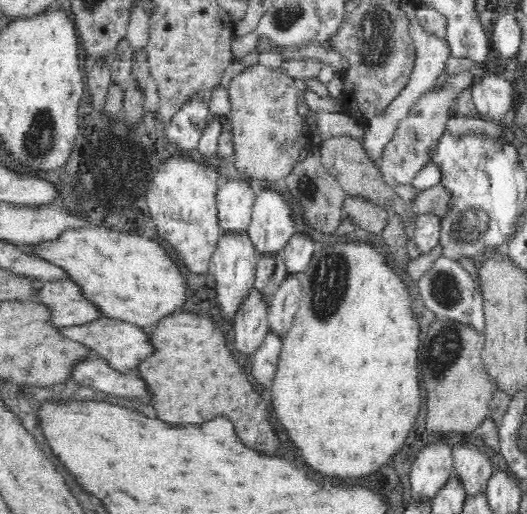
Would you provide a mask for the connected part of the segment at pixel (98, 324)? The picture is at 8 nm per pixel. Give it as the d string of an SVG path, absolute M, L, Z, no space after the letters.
M103 315L93 319L93 321L81 323L81 325L57 326L57 330L66 339L85 345L92 354L103 359L110 365L110 369L120 376L125 372L135 371L138 364L142 363L144 358L154 353L150 339L148 339L147 334L142 328L123 320L106 318Z

